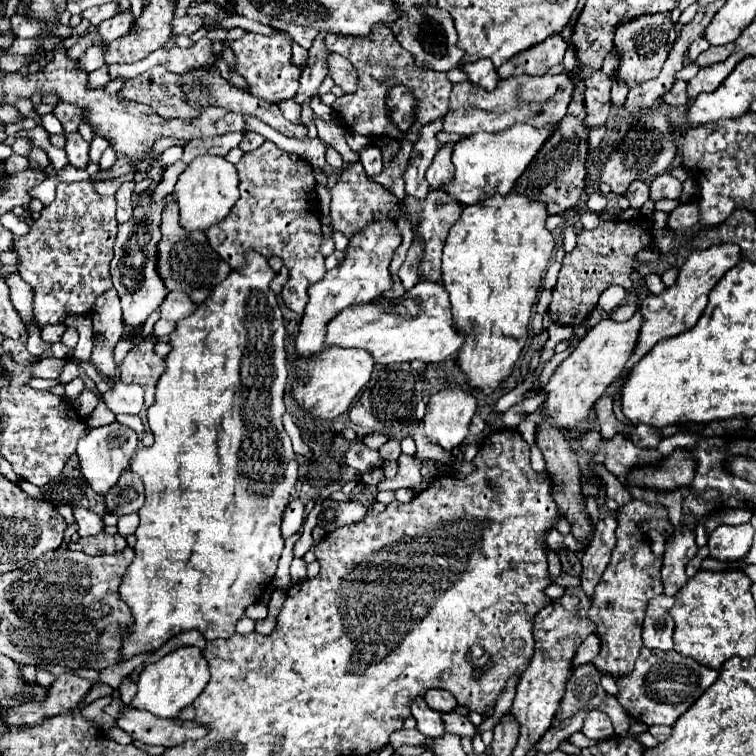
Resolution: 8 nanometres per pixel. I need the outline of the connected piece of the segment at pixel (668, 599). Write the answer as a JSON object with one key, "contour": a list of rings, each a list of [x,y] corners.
{"contour":[[[658,596],[648,602],[644,628],[642,628],[642,640],[646,648],[658,648],[658,650],[672,650],[672,634],[674,634],[674,620],[670,618],[668,610],[674,606],[672,596]]]}

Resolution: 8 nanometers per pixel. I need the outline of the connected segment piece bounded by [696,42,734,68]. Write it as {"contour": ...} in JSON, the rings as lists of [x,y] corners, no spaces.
{"contour":[[[730,42],[730,44],[724,44],[724,46],[712,46],[712,48],[708,48],[706,52],[702,52],[702,54],[698,56],[696,64],[698,64],[700,68],[702,68],[702,66],[710,66],[710,64],[714,64],[714,62],[726,60],[732,52],[734,52],[734,44],[732,44],[732,42]]]}

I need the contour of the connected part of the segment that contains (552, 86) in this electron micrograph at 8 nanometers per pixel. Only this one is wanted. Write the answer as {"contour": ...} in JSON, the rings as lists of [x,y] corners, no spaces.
{"contour":[[[544,74],[544,76],[516,76],[500,80],[492,92],[472,84],[458,82],[450,92],[450,110],[444,116],[444,132],[456,132],[460,136],[470,136],[476,132],[502,132],[514,124],[530,124],[536,128],[558,126],[566,116],[566,108],[572,98],[572,76],[570,74]]]}

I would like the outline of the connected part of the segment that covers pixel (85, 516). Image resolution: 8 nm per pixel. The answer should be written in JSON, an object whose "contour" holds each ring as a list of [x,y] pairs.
{"contour":[[[74,508],[74,518],[78,522],[80,536],[94,536],[104,532],[104,520],[86,508]]]}

